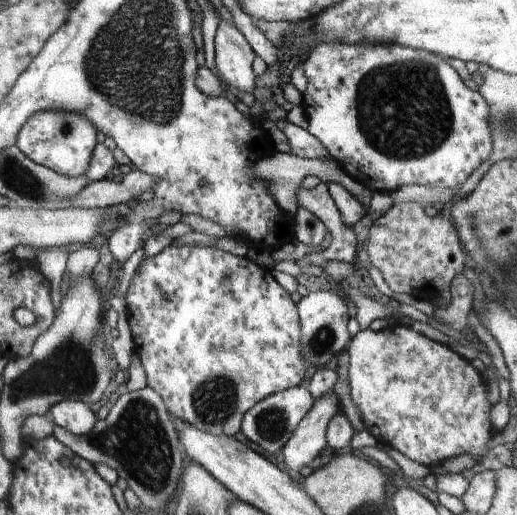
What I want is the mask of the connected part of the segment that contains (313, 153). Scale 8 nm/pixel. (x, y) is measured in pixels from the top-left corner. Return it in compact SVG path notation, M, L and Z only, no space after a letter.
M287 119L280 120L278 125L288 139L293 155L303 159L331 158L328 150L320 144L320 140L308 132L308 129L302 129Z

